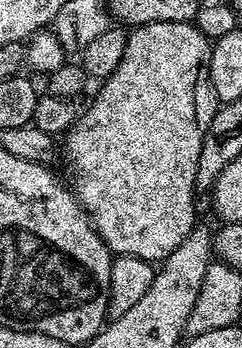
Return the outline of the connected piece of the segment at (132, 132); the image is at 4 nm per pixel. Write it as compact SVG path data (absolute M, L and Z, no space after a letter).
M192 22L136 25L129 32L123 58L104 77L105 85L64 137L73 167L72 195L113 256L164 262L198 223L193 196L197 192L199 150L203 150L203 138L219 107L209 81L210 47L211 41Z

